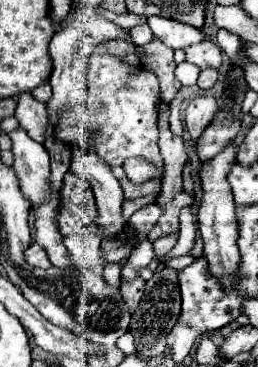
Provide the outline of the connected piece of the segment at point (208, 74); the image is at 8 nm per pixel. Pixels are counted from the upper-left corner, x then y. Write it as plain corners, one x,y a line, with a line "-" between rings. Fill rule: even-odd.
203,69
201,75
199,75
197,85
199,85
199,89
207,91
207,89
211,89
215,85
215,81
217,81
217,69

